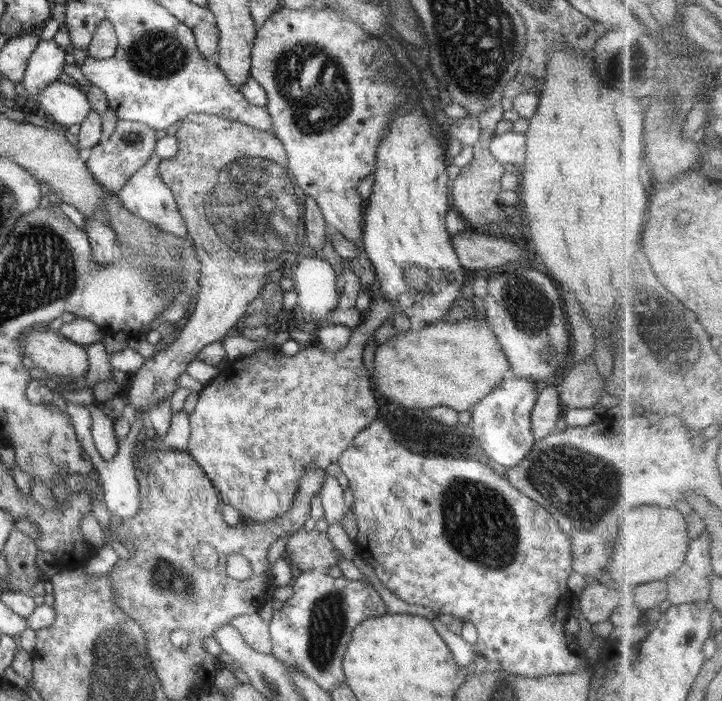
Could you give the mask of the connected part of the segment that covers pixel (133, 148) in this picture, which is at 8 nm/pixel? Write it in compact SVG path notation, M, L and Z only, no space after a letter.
M119 120L108 140L98 142L91 148L90 157L85 163L103 189L109 192L109 195L117 194L126 181L155 153L157 145L155 131L144 123Z

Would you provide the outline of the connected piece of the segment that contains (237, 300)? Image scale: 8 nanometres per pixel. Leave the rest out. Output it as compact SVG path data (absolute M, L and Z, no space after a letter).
M192 113L182 120L175 135L179 142L178 154L161 161L159 175L174 193L189 238L197 250L201 268L200 287L195 305L188 313L190 318L186 326L180 328L176 340L166 350L148 357L135 372L128 386L129 412L139 410L145 413L150 407L162 403L164 398L171 397L179 389L176 380L186 372L186 366L196 360L202 348L221 342L229 330L238 326L239 321L246 317L250 302L260 295L268 282L267 274L275 269L284 269L290 259L296 258L297 253L303 251L302 239L306 235L304 217L307 195L286 167L289 158L283 143L271 132L239 121Z

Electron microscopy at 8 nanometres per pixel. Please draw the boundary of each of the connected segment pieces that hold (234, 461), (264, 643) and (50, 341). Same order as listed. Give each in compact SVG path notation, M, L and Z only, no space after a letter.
M378 286L372 293L372 300L370 306L371 314L363 323L352 329L351 338L345 348L340 352L328 352L324 348L320 348L318 344L314 343L310 346L302 346L300 352L295 355L281 355L278 353L278 348L275 344L266 344L264 348L256 350L256 352L248 356L231 361L210 384L204 386L201 391L198 391L198 404L192 414L189 414L189 423L191 424L191 435L187 446L188 454L202 467L202 470L208 475L210 482L217 490L218 497L221 504L230 504L238 510L240 516L244 521L249 522L270 522L275 518L280 518L288 512L293 505L294 494L298 490L299 482L301 482L302 475L305 470L311 466L319 466L326 469L330 464L334 464L340 458L340 455L350 448L352 441L356 435L366 428L367 424L376 420L378 414L378 406L376 406L375 392L372 385L372 378L363 363L364 347L370 341L370 335L386 322L394 314L394 307L392 303L384 297L384 293L378 290Z
M258 614L240 615L230 622L238 632L245 638L246 642L258 652L270 654L272 650L269 624Z
M47 327L31 329L27 331L18 339L22 354L31 358L37 370L44 370L51 377L68 377L75 380L81 379L87 374L88 357L87 348L62 337L57 331L51 330Z

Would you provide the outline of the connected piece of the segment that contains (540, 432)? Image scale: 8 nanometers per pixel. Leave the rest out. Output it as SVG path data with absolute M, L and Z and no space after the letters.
M556 384L545 385L539 392L531 412L531 429L536 440L555 431L560 416L559 394Z

